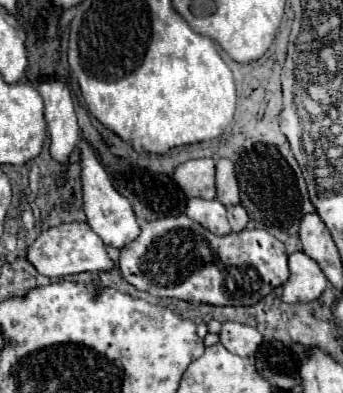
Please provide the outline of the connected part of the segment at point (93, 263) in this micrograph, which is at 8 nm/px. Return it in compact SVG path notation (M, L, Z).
M63 223L51 227L39 235L39 239L29 247L29 261L45 277L63 277L83 271L113 271L117 263L107 255L107 247L101 237L87 223Z

